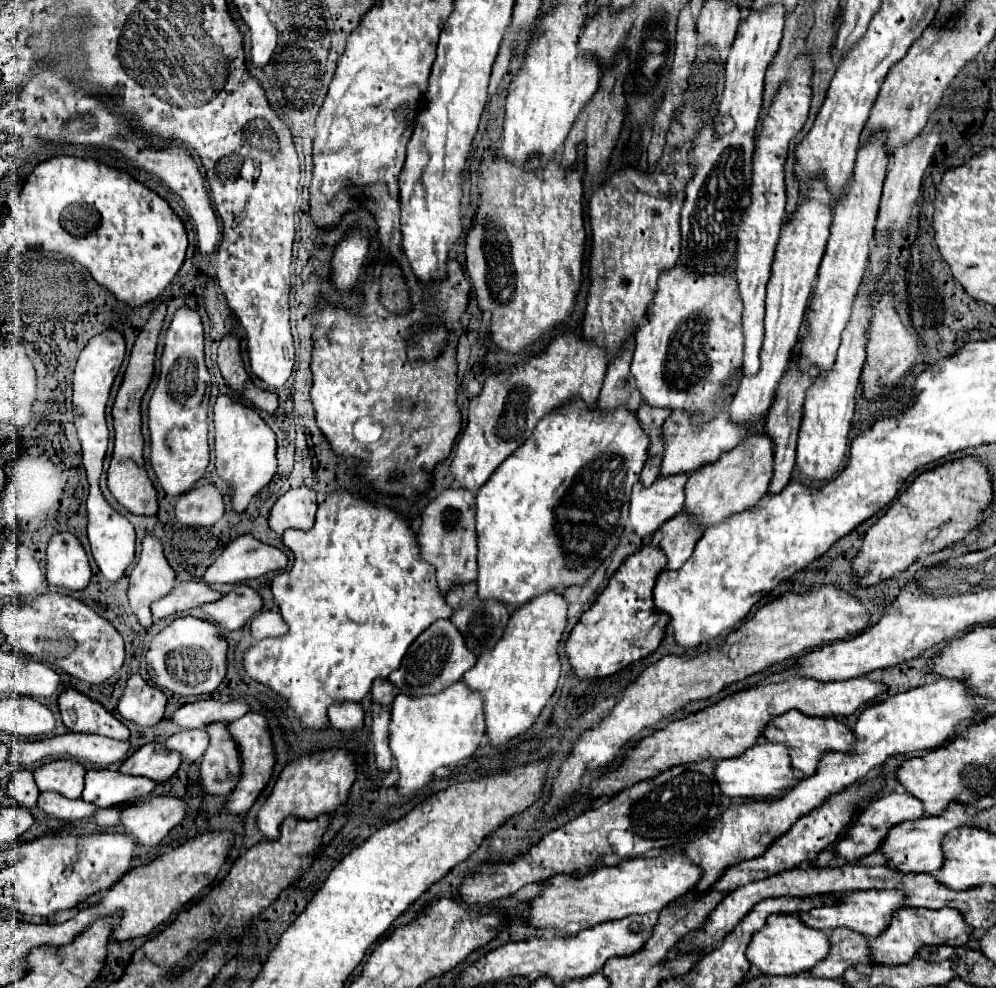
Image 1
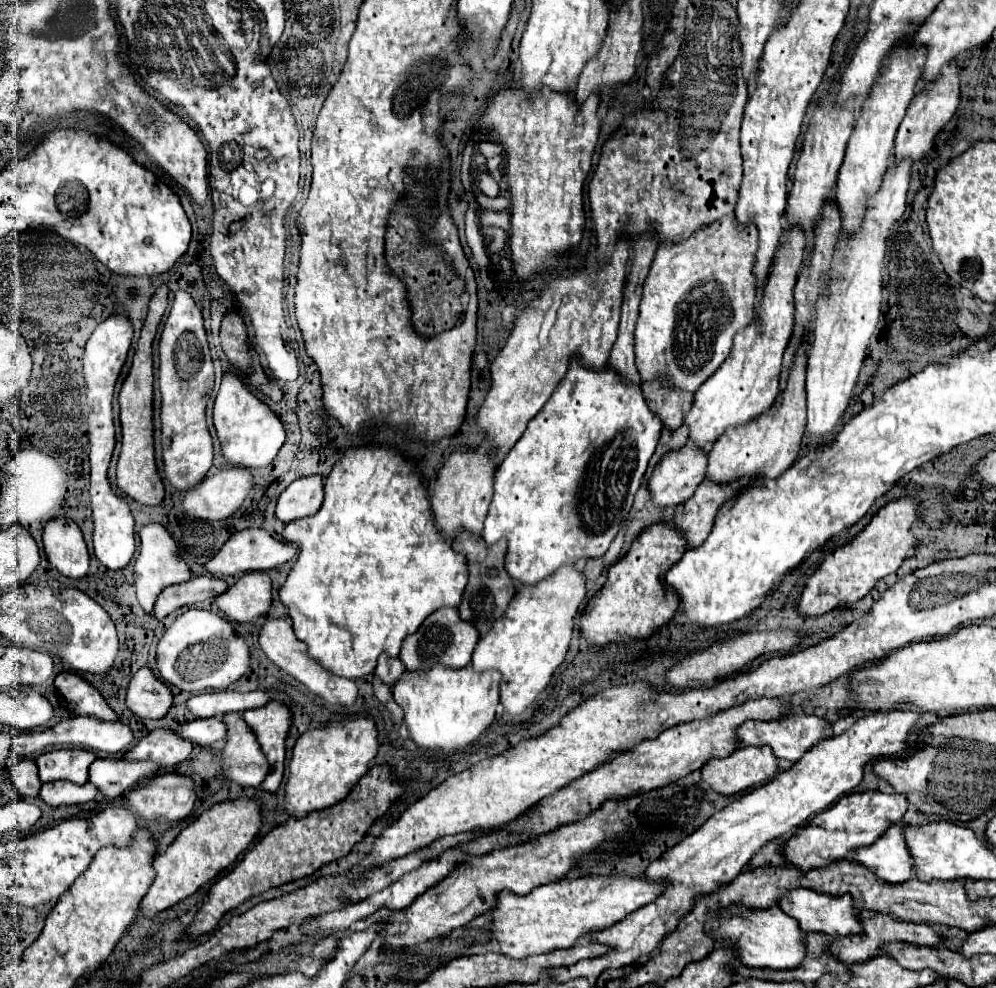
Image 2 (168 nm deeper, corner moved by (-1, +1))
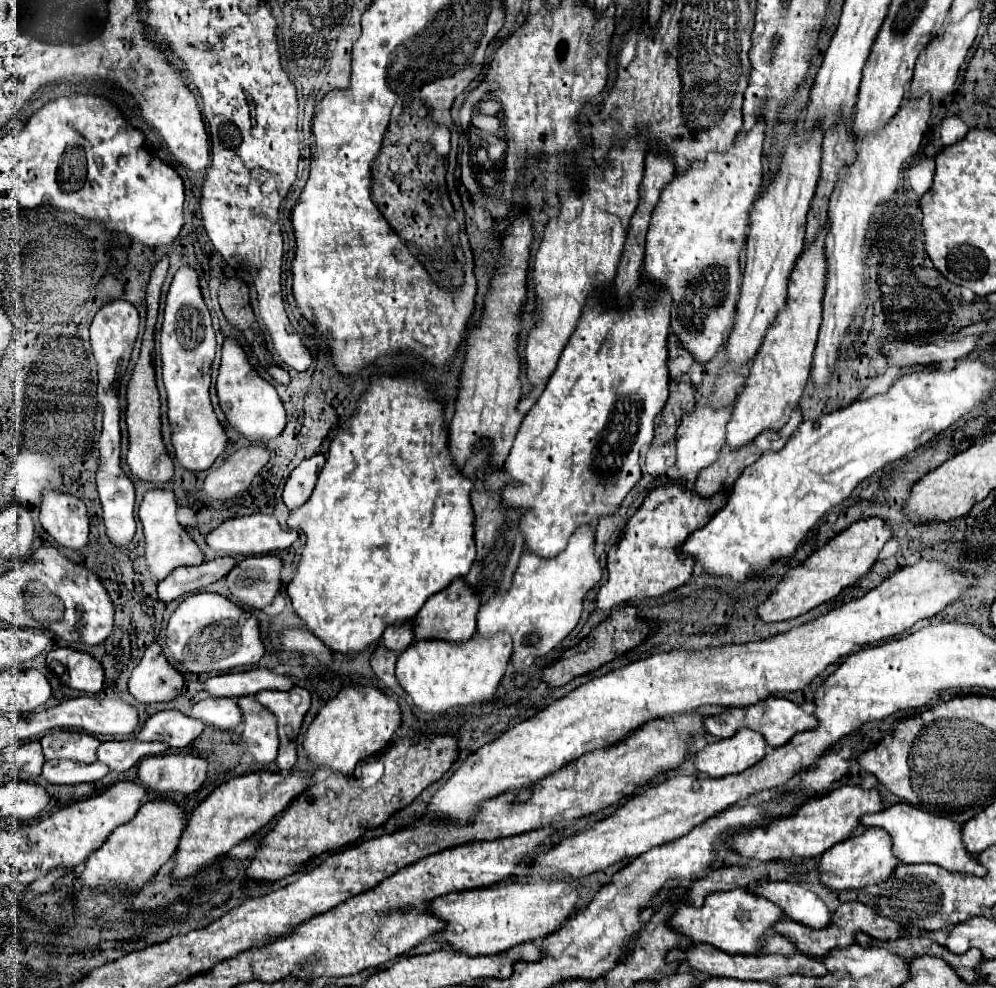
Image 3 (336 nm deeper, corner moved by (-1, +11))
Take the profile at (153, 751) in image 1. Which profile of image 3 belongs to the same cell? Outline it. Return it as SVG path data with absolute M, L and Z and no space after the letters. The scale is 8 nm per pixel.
M162 710L146 720L142 730L136 734L138 740L158 740L172 748L186 748L204 730L202 720L190 718L180 710Z

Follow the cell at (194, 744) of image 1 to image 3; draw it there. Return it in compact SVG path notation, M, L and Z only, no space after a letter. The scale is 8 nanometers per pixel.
M206 698L192 706L192 718L202 720L206 726L230 730L242 722L238 698Z

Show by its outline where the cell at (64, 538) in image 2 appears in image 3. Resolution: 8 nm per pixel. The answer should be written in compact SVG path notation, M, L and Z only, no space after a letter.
M44 490L40 504L40 524L60 546L80 550L88 542L88 510L84 502L72 494Z

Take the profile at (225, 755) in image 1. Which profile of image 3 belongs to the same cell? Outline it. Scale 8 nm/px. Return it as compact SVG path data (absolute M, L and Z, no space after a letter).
M254 696L238 698L242 716L244 716L244 732L242 740L246 752L250 752L260 764L270 764L278 754L278 724Z

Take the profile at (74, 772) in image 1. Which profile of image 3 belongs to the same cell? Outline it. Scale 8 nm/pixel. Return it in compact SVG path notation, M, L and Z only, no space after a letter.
M54 732L46 734L40 744L46 760L70 758L90 764L96 762L96 748L100 746L100 740L84 732Z

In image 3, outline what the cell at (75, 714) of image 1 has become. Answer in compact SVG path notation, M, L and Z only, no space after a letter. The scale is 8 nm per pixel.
M56 648L48 652L46 658L54 658L64 668L66 686L86 694L94 694L102 690L104 670L102 670L102 664L94 660L90 654L72 650L72 648Z

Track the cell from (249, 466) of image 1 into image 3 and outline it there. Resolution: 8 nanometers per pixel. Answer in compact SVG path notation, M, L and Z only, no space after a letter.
M226 338L222 344L222 362L218 370L216 390L228 422L236 426L242 436L264 442L276 438L284 430L286 412L280 396L276 394L276 388L270 382L266 382L262 376L258 376L258 372L252 368L252 364L246 358L246 352L234 338Z

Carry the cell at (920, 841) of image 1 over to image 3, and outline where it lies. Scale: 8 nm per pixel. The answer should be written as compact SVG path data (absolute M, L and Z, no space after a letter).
M868 828L862 834L850 836L844 842L838 842L820 858L820 884L832 892L842 890L862 890L884 882L890 872L898 866L898 860L892 856L892 838L882 828Z

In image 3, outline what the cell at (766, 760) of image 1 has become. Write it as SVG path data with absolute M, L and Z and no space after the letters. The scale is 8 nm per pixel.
M740 728L734 736L706 744L696 752L694 766L710 778L724 778L754 766L764 754L766 740L750 728Z

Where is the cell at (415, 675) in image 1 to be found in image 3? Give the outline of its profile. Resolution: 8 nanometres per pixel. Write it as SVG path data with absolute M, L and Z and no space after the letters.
M458 578L442 592L430 596L418 616L414 618L414 632L416 640L424 638L438 638L438 640L452 640L452 642L464 642L470 636L476 634L476 614L480 608L478 596L474 596L474 588L466 588L466 580Z

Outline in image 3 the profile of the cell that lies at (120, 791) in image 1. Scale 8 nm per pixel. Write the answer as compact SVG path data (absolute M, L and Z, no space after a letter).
M136 738L130 740L108 740L98 748L98 760L110 766L114 772L126 772L136 766L146 756L164 754L168 744L162 742L140 742Z

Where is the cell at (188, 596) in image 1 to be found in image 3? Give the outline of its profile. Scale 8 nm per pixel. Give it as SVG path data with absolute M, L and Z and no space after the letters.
M224 556L224 558L208 560L200 566L176 568L172 574L168 574L158 584L158 596L160 596L160 600L164 600L168 604L180 596L198 592L200 588L224 578L234 566L236 566L236 558Z

